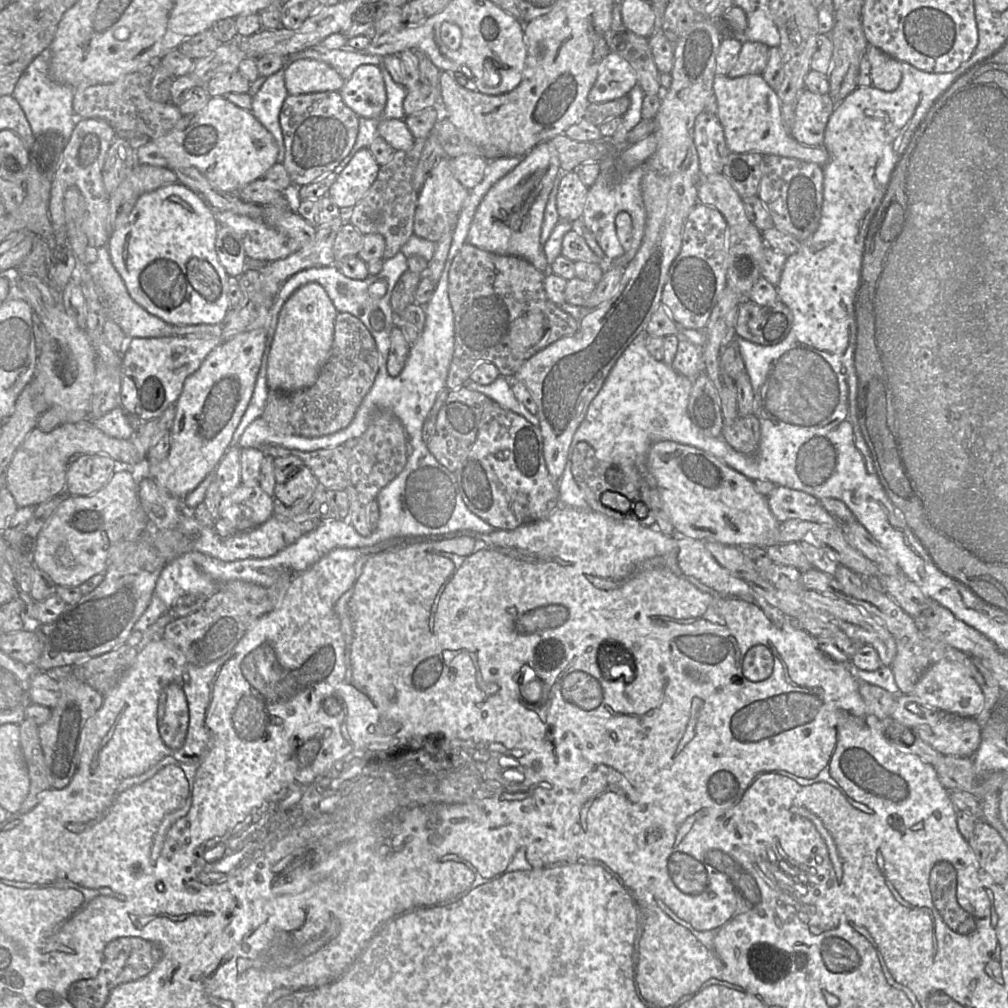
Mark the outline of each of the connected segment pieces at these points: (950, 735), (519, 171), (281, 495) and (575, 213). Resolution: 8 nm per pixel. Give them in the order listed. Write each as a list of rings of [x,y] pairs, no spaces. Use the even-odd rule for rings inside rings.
[[[912,694],[896,696],[890,718],[912,730],[921,740],[944,755],[970,757],[981,743],[982,728],[975,717],[963,717],[929,707],[919,702]]]
[[[542,141],[535,145],[514,169],[485,194],[475,212],[467,242],[492,253],[523,258],[538,270],[550,272],[540,234],[545,206],[560,171],[557,153],[552,144]]]
[[[302,465],[286,481],[275,485],[273,497],[286,505],[292,505],[309,498],[318,485],[319,482],[311,470]]]
[[[576,170],[563,172],[556,195],[560,221],[573,222],[584,210],[588,187],[582,183]]]

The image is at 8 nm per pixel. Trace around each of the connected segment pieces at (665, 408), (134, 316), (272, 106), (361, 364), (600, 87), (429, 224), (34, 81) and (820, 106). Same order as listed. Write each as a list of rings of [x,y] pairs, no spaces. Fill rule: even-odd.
[[[645,331],[639,334],[627,347],[606,378],[603,387],[589,405],[586,416],[575,432],[568,459],[561,478],[558,481],[558,505],[580,510],[588,509],[583,491],[572,474],[572,453],[580,442],[587,442],[595,451],[599,460],[612,462],[620,459],[634,459],[643,456],[649,447],[659,441],[673,441],[681,438],[685,426],[683,419],[690,418],[687,406],[694,380],[677,373],[671,365],[653,358],[646,348],[646,341],[651,337]]]
[[[106,245],[98,248],[96,261],[88,265],[86,270],[90,274],[94,286],[105,304],[108,320],[118,324],[128,339],[172,336],[173,325],[148,313],[131,298],[123,279],[111,261]]]
[[[285,65],[267,77],[259,91],[252,96],[252,115],[273,136],[277,148],[277,162],[284,161],[285,146],[279,116],[285,99],[289,96],[285,87]]]
[[[338,313],[330,356],[316,383],[300,391],[282,393],[269,389],[261,417],[284,435],[320,437],[345,429],[353,420],[379,370],[376,341],[361,320],[350,313]]]
[[[610,52],[601,64],[597,79],[588,94],[589,103],[601,103],[620,98],[637,84],[631,64],[615,52]]]
[[[444,156],[436,163],[418,192],[413,235],[434,243],[437,243],[451,226],[455,225],[469,193],[469,189],[455,178],[450,159]]]
[[[50,50],[41,53],[29,64],[17,81],[12,96],[22,108],[34,136],[54,131],[66,142],[81,118],[76,116],[73,109],[74,88],[53,81],[49,76],[49,66]]]
[[[804,89],[798,97],[790,135],[805,146],[822,146],[826,125],[837,105],[828,94]]]

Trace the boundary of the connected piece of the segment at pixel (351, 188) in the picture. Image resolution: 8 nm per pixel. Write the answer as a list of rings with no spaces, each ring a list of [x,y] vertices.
[[[368,148],[359,150],[337,175],[327,196],[341,211],[349,211],[370,190],[379,169],[380,165]]]

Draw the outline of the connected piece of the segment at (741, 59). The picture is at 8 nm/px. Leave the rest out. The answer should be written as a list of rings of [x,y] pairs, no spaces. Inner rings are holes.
[[[743,39],[741,51],[727,76],[737,78],[748,74],[761,75],[767,64],[768,52],[767,45]]]

